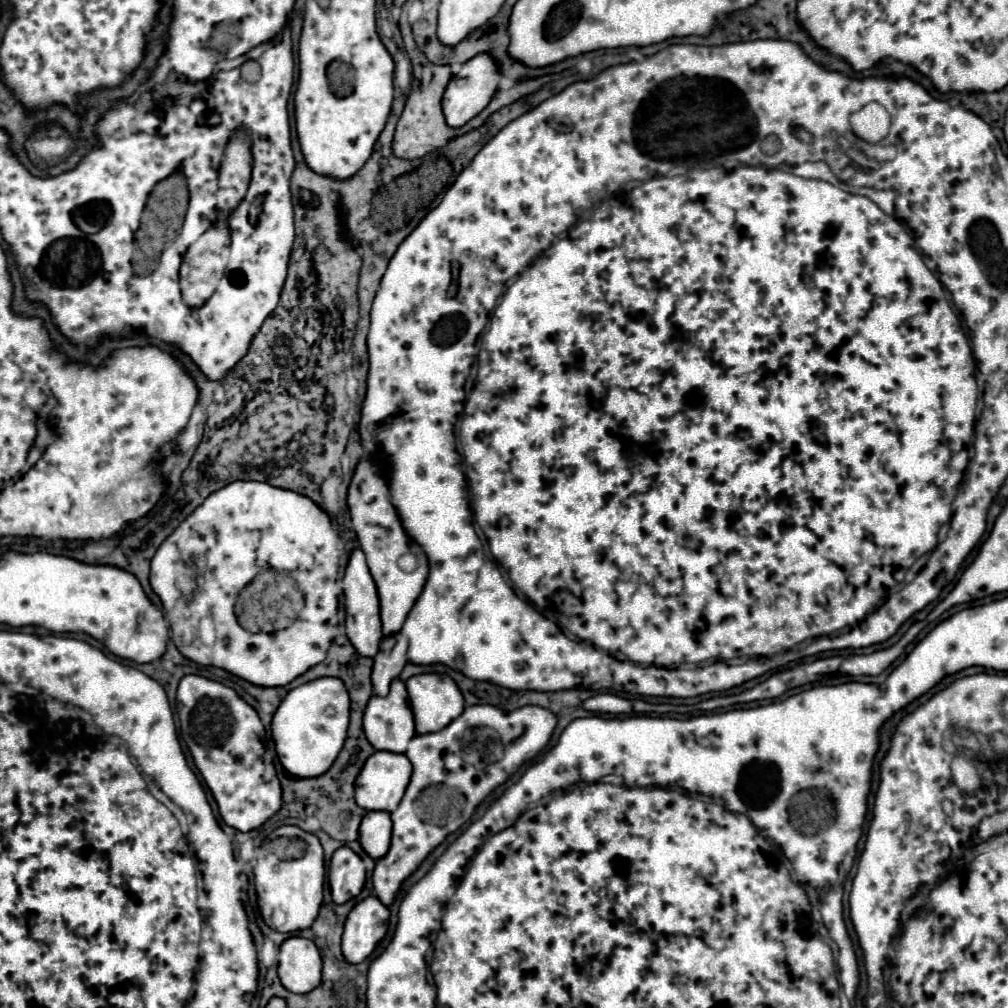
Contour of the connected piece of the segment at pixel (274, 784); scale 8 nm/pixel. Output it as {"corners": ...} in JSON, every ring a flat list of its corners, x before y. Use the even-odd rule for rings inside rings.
{"corners":[[189,674,177,688,181,738,187,742,197,770,215,796,219,814,235,830,259,828,281,808,281,786,273,766,267,766,267,736,257,712,235,690]]}

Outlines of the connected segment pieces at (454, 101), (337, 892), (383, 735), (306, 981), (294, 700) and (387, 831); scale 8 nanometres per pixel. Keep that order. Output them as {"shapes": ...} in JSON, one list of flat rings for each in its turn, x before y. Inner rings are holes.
{"shapes":[[[475,56,475,60,469,60,467,64,463,64,461,72,451,78,451,82,443,94,443,100,441,100,441,108,443,108,447,126,461,128,471,118,475,118,491,102,499,80,501,80,501,76,499,76,499,72,495,72,495,64,491,64,491,56]],[[341,846,329,864,329,888,335,904,355,898,365,884,365,866,361,858,347,846]],[[399,678,391,682,391,690,385,698,373,696,367,702,365,716,363,716,363,732,375,750,387,750,395,754,403,754,407,750,409,740,415,736,415,724,413,724,413,712,407,700,407,688]],[[301,936,287,938,279,948,279,980,295,994,311,992,321,982,321,954,311,940]],[[317,678,293,688,271,720,271,738,281,766,297,778,321,776,343,748,349,726,349,694,339,678]],[[367,812,359,826,359,844,373,858,379,860,387,854,391,840,391,818,387,812]]]}

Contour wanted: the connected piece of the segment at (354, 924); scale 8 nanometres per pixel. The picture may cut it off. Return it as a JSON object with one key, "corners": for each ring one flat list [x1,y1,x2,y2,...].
{"corners":[[369,896,353,906,345,920,345,932,341,940,341,950,349,964,363,962,375,950,387,932,387,920,389,910,375,896]]}

